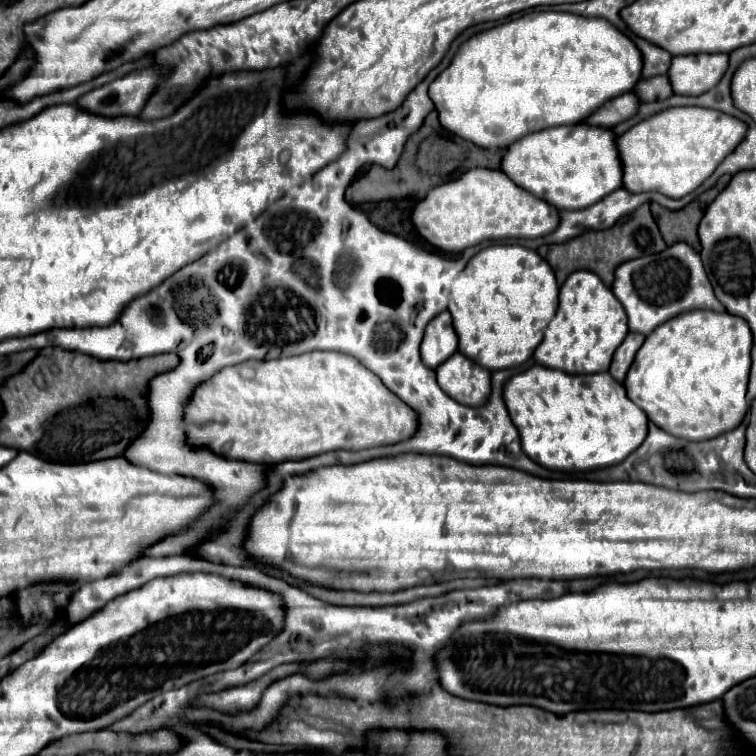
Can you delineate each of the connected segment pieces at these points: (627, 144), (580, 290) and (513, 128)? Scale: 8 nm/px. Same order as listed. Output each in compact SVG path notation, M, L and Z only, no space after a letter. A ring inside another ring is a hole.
M684 106L652 114L616 138L624 164L624 188L632 194L660 192L670 198L682 198L694 192L740 144L744 130L746 124L738 118L710 108Z
M576 270L560 288L560 306L544 332L544 340L534 352L540 366L562 370L568 374L606 372L614 350L628 334L626 312L610 288L588 270Z
M546 10L530 12L466 40L452 64L430 84L428 94L444 130L482 148L506 148L532 132L582 122L604 102L630 92L640 80L640 70L640 50L604 18L584 18L570 12Z

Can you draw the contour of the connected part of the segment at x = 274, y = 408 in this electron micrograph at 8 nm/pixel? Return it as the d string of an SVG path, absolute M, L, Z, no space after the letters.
M313 351L276 360L246 360L218 370L212 378L200 382L192 390L186 416L188 446L210 446L214 454L254 464L278 464L286 460L302 460L330 450L362 450L382 444L394 444L416 432L416 414L380 382L380 378L364 368L356 358L342 352Z

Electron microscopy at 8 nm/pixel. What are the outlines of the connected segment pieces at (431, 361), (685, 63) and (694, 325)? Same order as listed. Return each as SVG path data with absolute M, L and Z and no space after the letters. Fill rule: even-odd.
M442 312L436 318L432 318L426 326L424 340L420 344L420 354L422 362L428 368L436 368L446 358L450 358L458 350L458 336L452 328L452 316L450 312Z
M728 54L674 56L668 78L674 94L698 96L712 90L728 68Z
M710 310L684 312L664 322L652 334L646 336L626 374L624 388L628 398L638 408L642 408L646 416L656 422L656 426L668 430L668 434L676 434L678 438L686 440L716 438L736 428L748 410L746 386L750 374L750 350L752 332L742 318L732 316L728 312L718 314Z

